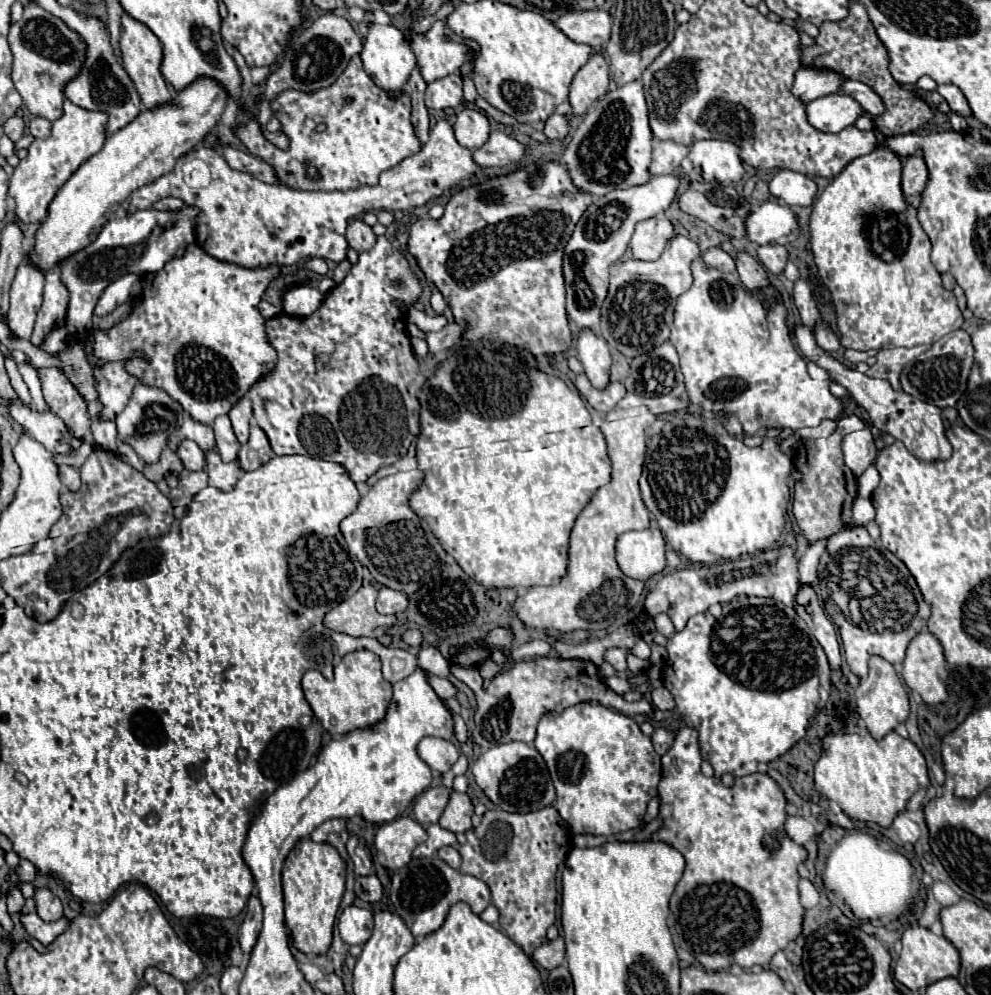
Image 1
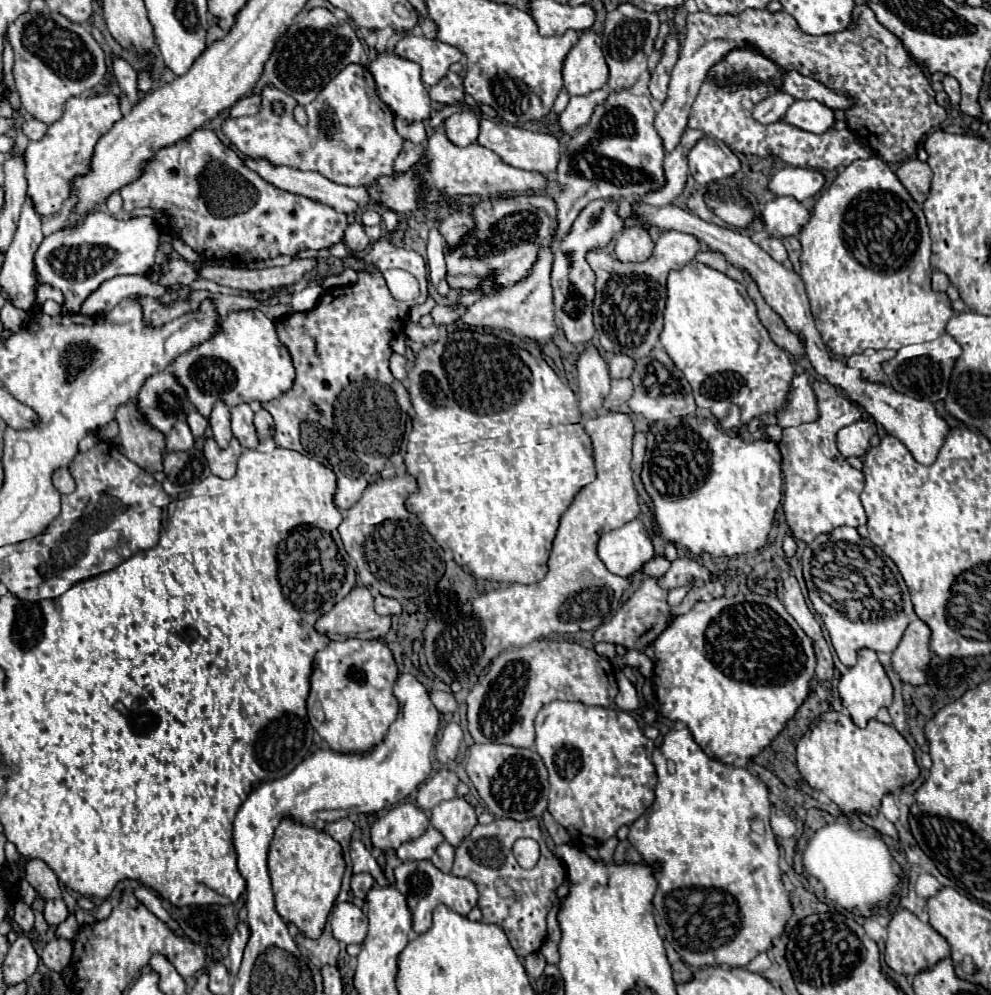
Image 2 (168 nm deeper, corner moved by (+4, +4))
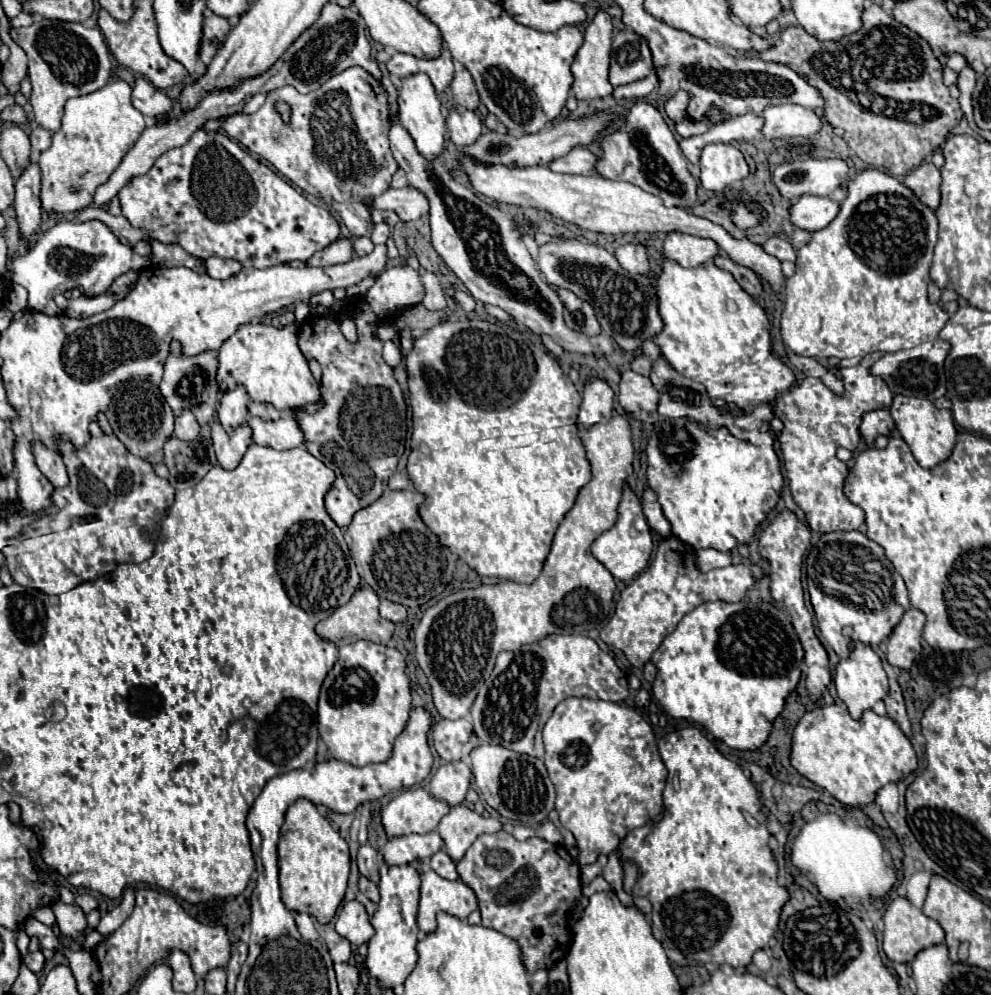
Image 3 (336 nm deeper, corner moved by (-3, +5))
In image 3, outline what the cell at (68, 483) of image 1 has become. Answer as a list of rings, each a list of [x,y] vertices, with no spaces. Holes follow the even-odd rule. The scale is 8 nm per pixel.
[[[34,443],[34,445],[32,445],[32,451],[34,451],[34,455],[36,455],[36,465],[38,465],[38,469],[48,477],[48,481],[50,481],[54,487],[66,487],[66,485],[70,483],[66,465],[64,465],[62,455],[60,455],[58,451],[46,449],[42,443]]]

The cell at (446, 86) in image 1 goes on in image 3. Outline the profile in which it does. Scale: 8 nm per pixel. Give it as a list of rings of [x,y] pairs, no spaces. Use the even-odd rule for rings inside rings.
[[[458,65],[456,73],[454,73],[450,91],[452,91],[454,103],[458,103],[458,105],[462,105],[466,109],[476,109],[478,103],[480,103],[480,97],[478,97],[478,91],[476,91],[472,73],[466,67],[462,67],[462,65]]]

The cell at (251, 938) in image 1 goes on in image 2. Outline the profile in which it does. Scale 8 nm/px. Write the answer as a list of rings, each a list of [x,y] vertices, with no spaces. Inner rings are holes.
[[[241,922],[241,934],[233,934],[231,936],[231,942],[229,942],[229,958],[231,958],[231,966],[229,966],[229,974],[231,978],[235,978],[239,966],[241,966],[241,956],[243,956],[243,950],[245,950],[245,944],[249,940],[249,928],[247,928],[247,922]]]

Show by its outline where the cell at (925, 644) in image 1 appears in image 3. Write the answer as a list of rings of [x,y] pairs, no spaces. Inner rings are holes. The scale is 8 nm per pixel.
[[[910,607],[900,625],[888,637],[888,663],[892,667],[910,671],[914,659],[922,651],[922,631],[926,625],[926,615],[914,607]]]

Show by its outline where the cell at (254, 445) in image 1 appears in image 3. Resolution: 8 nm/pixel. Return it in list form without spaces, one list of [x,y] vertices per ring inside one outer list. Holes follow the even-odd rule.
[[[250,403],[248,405],[248,409],[250,409],[250,415],[254,417],[260,417],[264,421],[276,421],[280,419],[280,413],[269,403]]]

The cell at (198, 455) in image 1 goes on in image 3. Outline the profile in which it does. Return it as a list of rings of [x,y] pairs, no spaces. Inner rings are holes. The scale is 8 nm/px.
[[[184,411],[184,413],[176,419],[174,435],[180,437],[182,441],[194,441],[194,439],[200,435],[200,425],[198,425],[196,417],[192,415],[192,411]]]

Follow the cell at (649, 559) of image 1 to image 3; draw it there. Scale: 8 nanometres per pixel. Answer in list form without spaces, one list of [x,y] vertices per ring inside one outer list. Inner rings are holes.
[[[626,487],[624,495],[622,495],[622,501],[620,501],[620,507],[618,507],[618,521],[616,521],[616,525],[612,529],[604,531],[592,543],[592,553],[614,575],[614,579],[629,582],[640,571],[644,571],[648,567],[652,549],[654,549],[654,543],[652,543],[652,535],[650,535],[650,527],[646,523],[646,517],[642,515],[640,499],[636,497],[636,493],[630,487]]]

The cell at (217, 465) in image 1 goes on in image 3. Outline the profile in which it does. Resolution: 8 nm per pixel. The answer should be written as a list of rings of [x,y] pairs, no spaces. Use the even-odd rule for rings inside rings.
[[[214,421],[212,423],[212,443],[214,443],[216,459],[218,459],[220,467],[226,471],[232,471],[238,467],[248,445],[252,443],[252,431],[248,429],[248,425],[242,425],[232,435],[228,435],[228,433],[224,433],[222,425]]]

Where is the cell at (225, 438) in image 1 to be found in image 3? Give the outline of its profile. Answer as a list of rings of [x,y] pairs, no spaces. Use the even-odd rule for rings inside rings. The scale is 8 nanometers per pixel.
[[[236,387],[234,391],[224,393],[224,397],[220,401],[220,409],[218,409],[218,419],[228,435],[246,423],[248,403],[250,403],[250,399],[244,393],[244,387]]]

